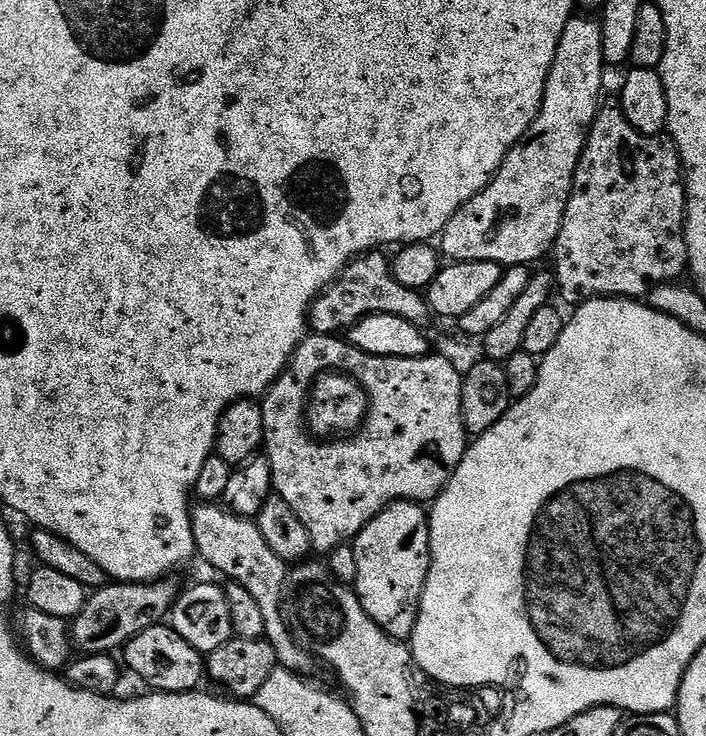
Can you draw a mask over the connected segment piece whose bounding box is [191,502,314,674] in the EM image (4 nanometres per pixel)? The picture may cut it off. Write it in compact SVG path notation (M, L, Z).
M200 502L197 505L197 508L195 505L191 509L192 537L196 543L196 556L199 559L204 559L214 571L221 572L226 578L225 581L237 584L238 586L246 586L246 591L258 602L266 622L264 639L270 642L270 646L274 646L277 665L291 672L307 673L309 671L307 668L314 664L314 657L307 648L304 648L296 641L289 621L285 617L284 620L280 617L282 597L286 592L290 571L289 565L285 564L282 558L278 558L278 554L274 554L274 550L270 550L270 545L267 544L266 538L262 538L262 530L255 519L246 516L236 516L233 512L229 512L227 508L216 502Z

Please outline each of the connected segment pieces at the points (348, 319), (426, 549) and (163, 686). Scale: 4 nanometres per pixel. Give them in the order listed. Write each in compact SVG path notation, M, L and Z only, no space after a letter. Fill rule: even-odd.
M373 250L351 260L340 277L328 285L312 307L308 309L308 322L311 331L318 336L335 336L347 333L359 320L374 314L394 314L398 318L406 318L406 322L427 325L430 309L427 299L417 289L402 286L398 278L394 278L389 257L380 250Z
M401 502L391 504L382 514L378 514L368 525L356 535L354 547L358 558L358 578L354 585L354 591L362 602L362 610L378 622L386 634L390 634L396 640L407 641L411 637L416 619L420 613L420 599L426 586L428 567L432 564L432 547L430 546L430 530L428 522L429 513L424 512L419 503Z
M164 622L142 630L142 634L124 645L122 660L127 671L129 668L145 684L145 689L154 692L194 692L206 680L205 657L176 629Z

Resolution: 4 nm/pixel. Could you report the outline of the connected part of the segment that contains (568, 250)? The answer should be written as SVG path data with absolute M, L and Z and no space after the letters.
M618 106L601 107L584 142L584 153L576 167L572 193L564 221L554 245L558 296L571 306L605 296L644 298L659 284L670 284L689 271L684 217L688 194L680 162L680 151L667 135L643 136L624 117Z

